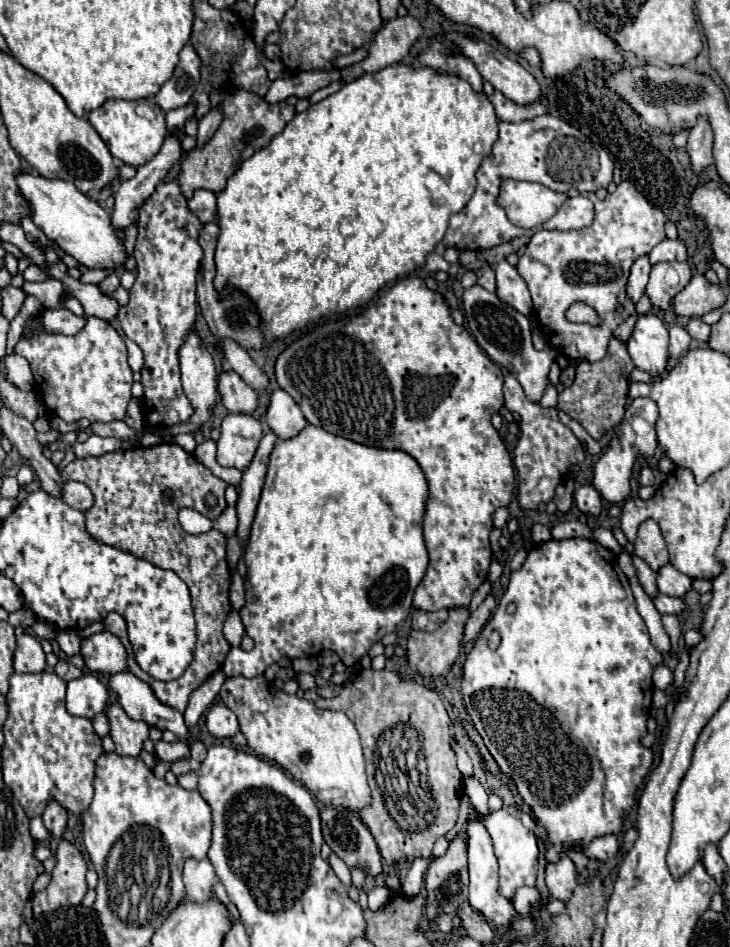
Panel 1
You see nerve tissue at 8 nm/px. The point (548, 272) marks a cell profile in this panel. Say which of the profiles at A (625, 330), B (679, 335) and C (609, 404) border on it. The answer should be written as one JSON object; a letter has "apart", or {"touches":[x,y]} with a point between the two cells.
{"A":{"touches":[621,322]},"B":"apart","C":{"touches":[598,359]}}

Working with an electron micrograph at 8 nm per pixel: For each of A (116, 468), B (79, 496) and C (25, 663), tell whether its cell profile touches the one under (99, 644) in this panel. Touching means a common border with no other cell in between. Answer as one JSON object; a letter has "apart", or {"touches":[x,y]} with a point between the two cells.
{"A":{"touches":[121,643]},"B":"apart","C":"apart"}

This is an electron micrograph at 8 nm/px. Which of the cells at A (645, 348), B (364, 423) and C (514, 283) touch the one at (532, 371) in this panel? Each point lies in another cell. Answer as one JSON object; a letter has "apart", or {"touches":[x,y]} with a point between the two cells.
{"A":"apart","B":{"touches":[482,349]},"C":{"touches":[509,306]}}

